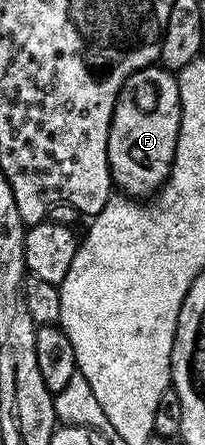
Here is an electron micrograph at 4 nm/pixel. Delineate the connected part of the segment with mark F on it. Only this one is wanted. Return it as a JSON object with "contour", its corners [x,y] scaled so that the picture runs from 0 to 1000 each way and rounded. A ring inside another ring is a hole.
{"contour":[[[737,148],[663,157],[576,204],[527,301],[527,364],[537,400],[600,434],[639,445],[732,445],[829,398],[849,339],[868,326],[868,294],[888,272],[888,222],[868,209],[868,173],[824,153]]]}

